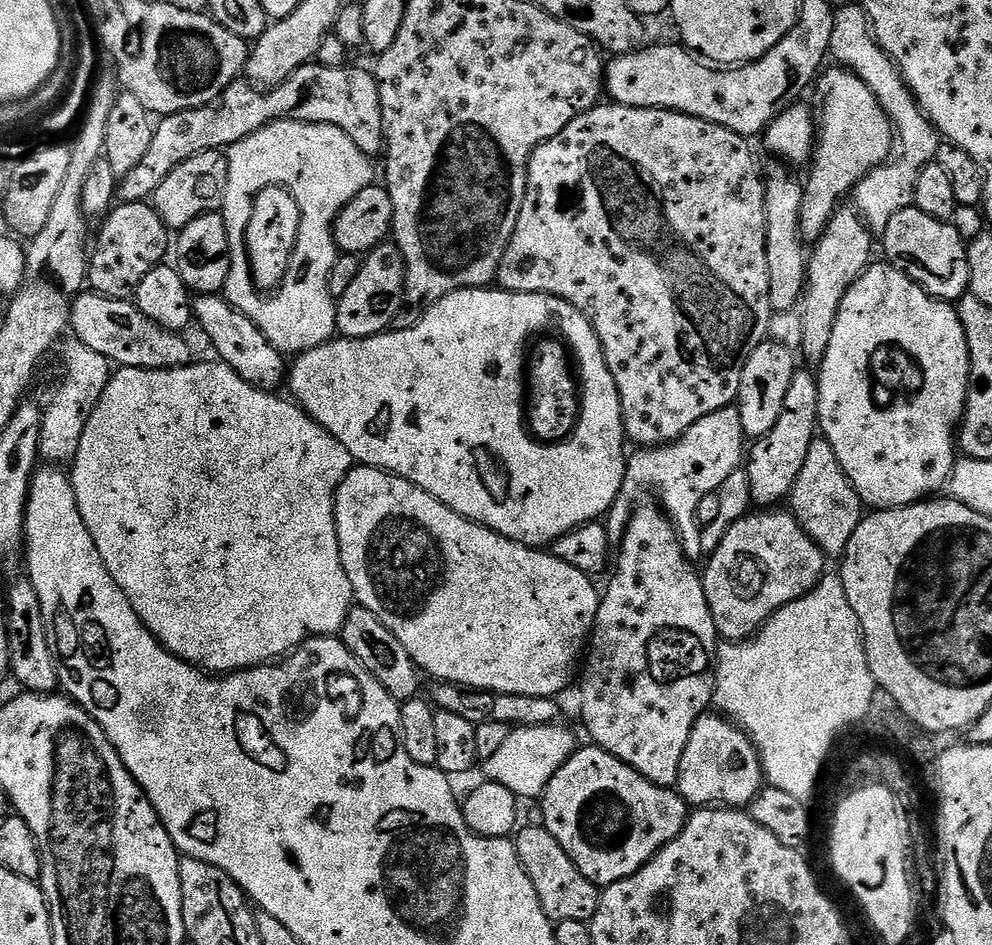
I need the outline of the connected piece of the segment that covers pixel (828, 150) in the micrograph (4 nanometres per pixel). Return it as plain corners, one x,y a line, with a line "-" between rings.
838,66
832,68
823,71
816,84
816,90
822,96
822,110
818,112
813,156
808,166
810,172
803,181
802,208
799,210
800,236
808,244
814,244
824,236
826,226
841,203
840,198
849,195
857,182
863,180
873,168
879,168
891,156
894,148
891,124
873,92
847,69

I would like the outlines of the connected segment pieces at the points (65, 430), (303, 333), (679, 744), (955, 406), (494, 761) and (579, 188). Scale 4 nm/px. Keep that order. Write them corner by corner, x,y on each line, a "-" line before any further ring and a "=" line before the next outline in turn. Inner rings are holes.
69,340
64,348
64,360
68,363
64,385
57,390
56,401
44,408
44,422
40,426
40,456
52,466
68,466
76,459
82,430
86,430
86,422
90,422
90,414
94,414
113,373
110,362
98,350
90,350
81,340
=
275,120
259,128
253,136
246,137
242,142
233,144
226,152
228,158
228,177
226,178
226,198
222,215
226,226
226,238
230,242
230,274
226,274
226,286
223,297
230,306
237,308
266,338
285,354
299,354
309,352
318,346
328,343
337,335
336,306
337,301
330,294
330,270
334,270
334,262
338,249
334,242
332,227
338,214
354,198
354,194
362,194
362,190
373,187
373,161
338,126
325,124
307,124
297,120
-
268,187
282,187
289,189
301,211
300,238
298,245
298,264
293,267
290,279
281,281
274,294
258,294
255,282
252,280
251,264
247,254
247,224
250,222
251,212
254,210
255,198
=
643,502
637,503
632,510
632,516
628,520
628,526
624,529
624,539
619,541
618,544
618,556
620,552
620,561
615,561
614,571
611,573
612,581
608,584
608,589
603,589
600,605
598,606
598,614
596,615
596,621
592,627
591,637
586,645
586,659
582,664
582,671
578,676
578,684
580,680
580,716
584,719
584,724
588,727
588,732
592,735
591,743
597,748
605,748
610,754
614,754
622,762
629,764
634,770
638,770
638,774
642,774
650,782
654,782
658,786
663,788
672,788
675,785
676,779
680,776
680,767
682,766
682,754
686,750
686,742
690,742
690,730
694,726
694,722
698,722
700,716
705,715
713,707
714,697
716,694
716,646
718,643
718,637
716,635
716,627
714,626
714,618
710,618
710,606
706,602
706,594
704,593
704,582
701,573
698,571
697,565
693,561
689,560
684,555
684,547
680,545
680,536
676,532
676,527
672,525
671,520
668,519
668,513
664,511
663,507
659,503
653,502
653,504
643,504
=
887,262
869,263
864,273
855,280
846,290
846,294
840,303
840,309
836,315
836,321
830,334
830,346
826,346
824,361
818,366
818,410
820,411
819,431
823,439
838,454
838,462
850,478
856,493
860,495
861,505
872,510
885,508
905,508
911,504
921,503
935,497
936,492
945,487
948,475
952,473
958,459
958,429
960,421
964,418
964,403
968,397
968,375
970,374
970,354
964,327
959,314
949,301
939,300
937,296
931,296
925,288
919,288
909,276
902,274
892,264
=
557,722
546,726
530,726
529,728
513,727
510,738
506,738
506,742
495,754
483,761
482,768
486,774
485,777
506,786
506,790
510,790
521,801
532,800
535,796
536,799
543,797
550,778
554,778
554,774
558,774
560,767
572,757
578,747
575,734
570,729
563,728
562,725
563,723
=
601,102
595,108
590,109
589,112
584,112
578,118
574,118
570,122
570,126
566,126
566,130
562,130
562,134
558,134
552,140
547,140
542,146
538,146
528,163
528,181
526,182
526,198
522,202
522,214
518,214
518,226
514,226
514,234
506,246
506,254
500,263
495,283
506,292
557,296
566,302
570,302
570,306
574,306
586,317
590,326
594,326
594,334
598,334
598,342
602,342
602,350
606,354
606,366
610,366
610,374
614,374
614,386
618,386
618,398
622,402
624,435
631,443
633,440
636,446
654,448
662,444
671,444
686,430
690,430
690,426
694,426
694,422
698,422
698,418
706,418
706,414
714,414
714,410
733,407
736,404
736,395
742,382
742,370
750,358
750,354
754,354
756,347
765,343
766,337
769,335
768,327
773,311
770,306
770,270
766,270
765,181
762,176
760,180
760,172
756,169
756,156
752,153
752,148
748,144
751,143
743,136
738,136
717,124
710,124
705,120
686,116
681,112
671,112
665,108
631,108
621,104

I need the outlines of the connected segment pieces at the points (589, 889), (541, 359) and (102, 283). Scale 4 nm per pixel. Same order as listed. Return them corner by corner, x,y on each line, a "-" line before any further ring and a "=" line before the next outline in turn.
521,827
515,833
514,843
518,850
518,858
530,878
534,882
534,890
538,894
538,902
542,902
542,910
548,919
561,924
562,922
591,922
600,905
601,889
574,866
570,854
558,846
558,838
550,834
547,828
=
542,338
533,345
528,356
526,388
529,433
540,443
561,443
571,437
579,420
580,397
570,354
563,341
=
148,202
117,203
102,222
104,225
97,236
95,233
90,248
87,287
100,296
115,300
135,297
142,278
165,263
164,255
170,252
170,229

